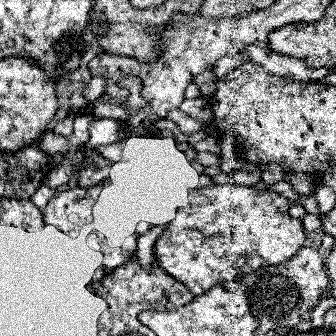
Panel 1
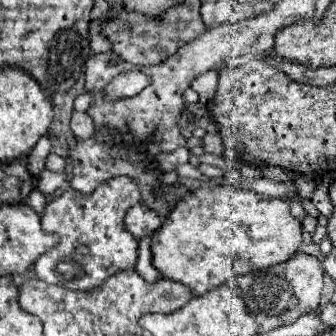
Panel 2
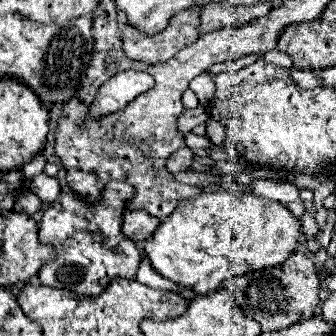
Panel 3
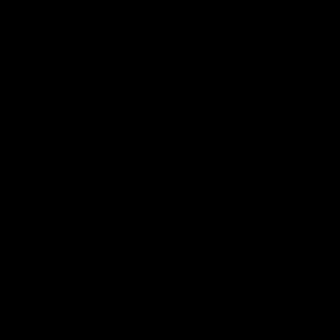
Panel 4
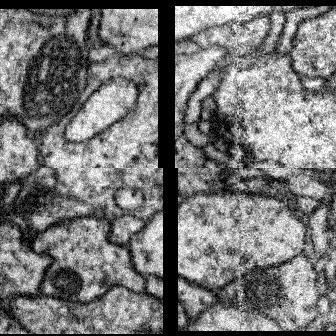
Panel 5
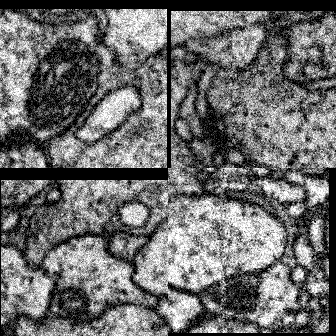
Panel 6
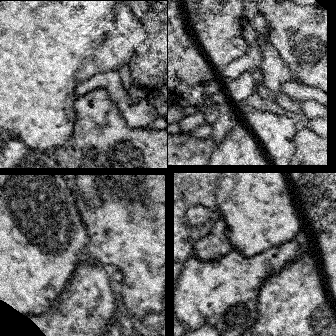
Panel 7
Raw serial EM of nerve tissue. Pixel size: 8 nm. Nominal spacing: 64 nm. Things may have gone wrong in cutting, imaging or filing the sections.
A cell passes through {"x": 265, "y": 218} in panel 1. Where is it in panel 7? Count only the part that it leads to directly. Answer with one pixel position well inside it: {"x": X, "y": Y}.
{"x": 269, "y": 189}

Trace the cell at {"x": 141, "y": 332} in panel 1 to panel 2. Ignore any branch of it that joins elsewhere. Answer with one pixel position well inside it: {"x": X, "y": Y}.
{"x": 96, "y": 333}

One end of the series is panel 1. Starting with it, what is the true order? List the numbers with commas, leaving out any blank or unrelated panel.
1, 2, 3, 5, 6, 7

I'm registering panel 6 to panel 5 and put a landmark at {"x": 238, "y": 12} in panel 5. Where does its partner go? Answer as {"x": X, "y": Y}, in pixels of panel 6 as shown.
{"x": 233, "y": 16}

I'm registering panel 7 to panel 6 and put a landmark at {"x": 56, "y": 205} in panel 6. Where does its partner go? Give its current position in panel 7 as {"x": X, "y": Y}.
{"x": 128, "y": 278}

